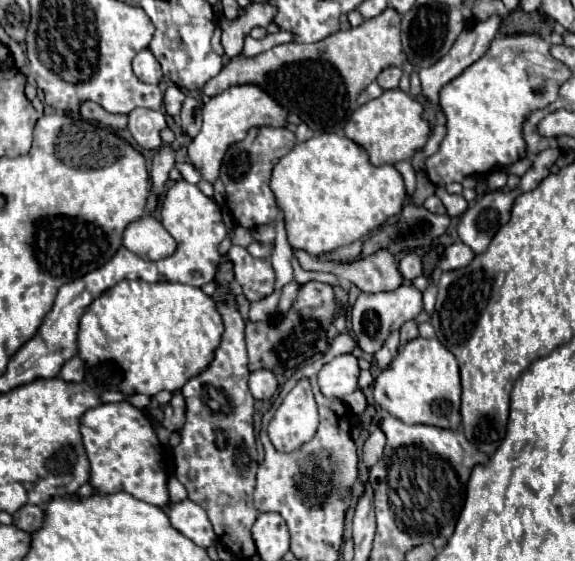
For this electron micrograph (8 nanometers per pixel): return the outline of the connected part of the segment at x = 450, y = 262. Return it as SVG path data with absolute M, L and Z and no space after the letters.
M458 241L458 243L452 243L450 247L446 247L444 257L440 259L440 267L442 267L442 271L466 267L466 263L470 263L472 257L474 257L474 251L468 245L464 245L462 241Z

